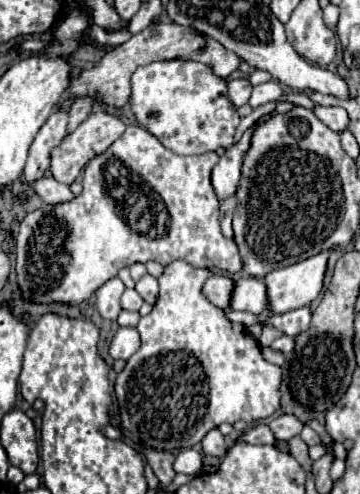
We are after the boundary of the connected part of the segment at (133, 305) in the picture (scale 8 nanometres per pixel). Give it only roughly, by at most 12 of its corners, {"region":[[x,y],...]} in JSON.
{"region":[[125,290],[121,296],[123,310],[137,312],[143,298],[135,290]]}

